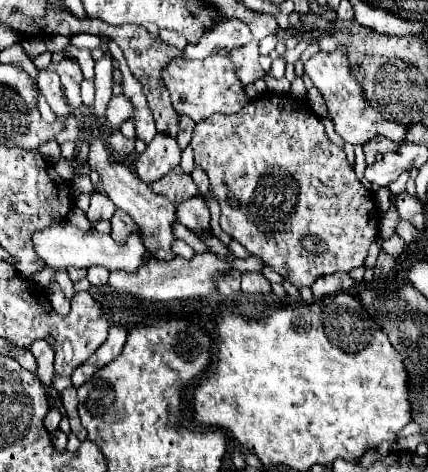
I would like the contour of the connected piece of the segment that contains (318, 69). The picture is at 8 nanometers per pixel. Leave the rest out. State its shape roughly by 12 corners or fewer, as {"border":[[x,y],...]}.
{"border":[[346,47],[318,51],[304,73],[350,145],[402,143],[408,125],[364,97]]}

